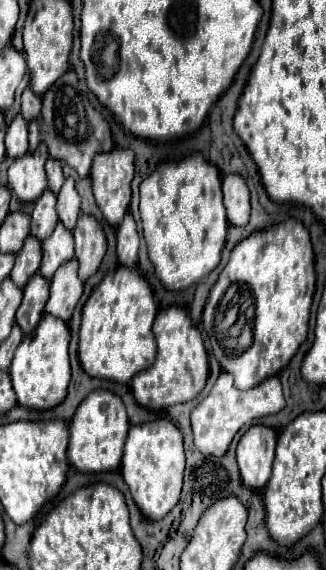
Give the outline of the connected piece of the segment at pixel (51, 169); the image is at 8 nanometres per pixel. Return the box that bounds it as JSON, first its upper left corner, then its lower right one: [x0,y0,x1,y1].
[46,159,64,193]

